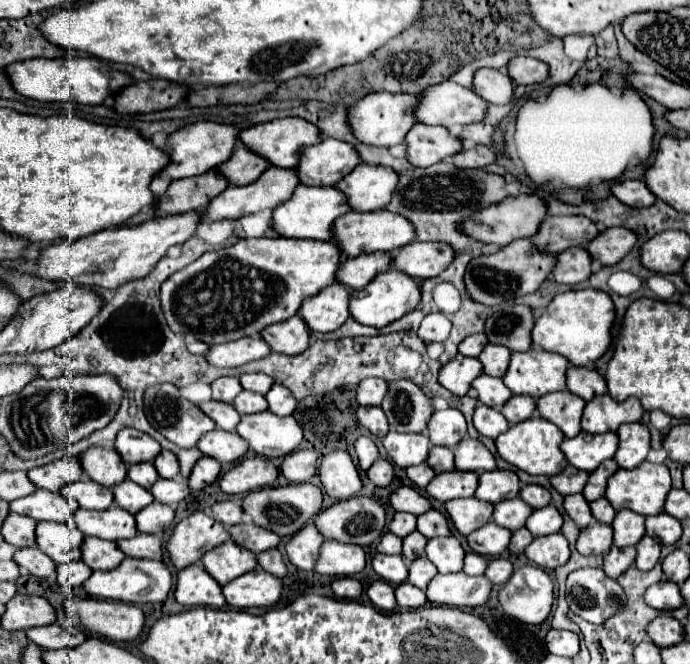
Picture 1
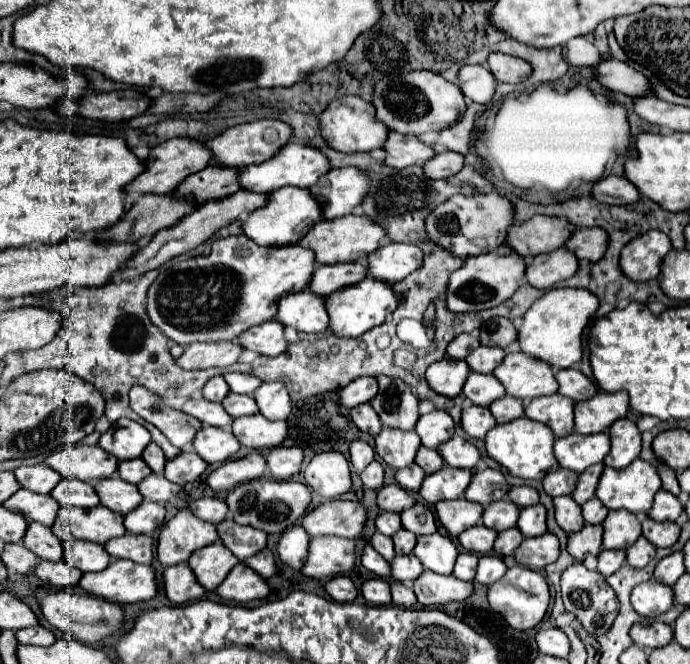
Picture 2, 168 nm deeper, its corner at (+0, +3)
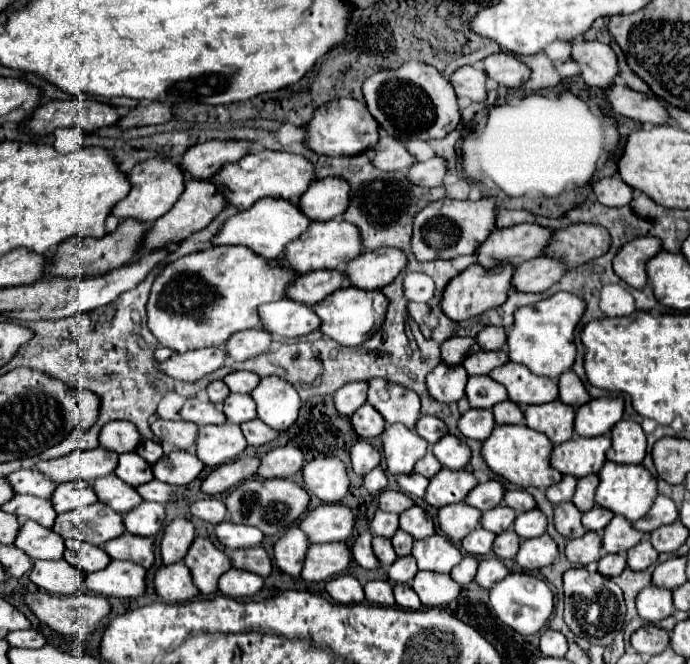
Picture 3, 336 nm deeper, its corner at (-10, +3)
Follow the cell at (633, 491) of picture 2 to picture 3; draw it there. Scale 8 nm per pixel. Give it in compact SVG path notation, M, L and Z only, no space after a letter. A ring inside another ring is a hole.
M606 462L602 466L602 470L598 472L598 478L600 478L600 484L596 488L594 502L602 508L608 508L614 514L620 514L620 516L628 518L630 522L636 522L638 518L642 518L650 510L654 498L658 496L656 480L650 476L650 472L642 464Z

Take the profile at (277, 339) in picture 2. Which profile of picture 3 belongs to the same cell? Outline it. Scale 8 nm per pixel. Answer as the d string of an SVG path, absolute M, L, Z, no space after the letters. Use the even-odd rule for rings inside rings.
M250 328L250 330L242 330L238 334L232 334L226 340L226 354L230 354L232 360L246 360L252 356L258 356L262 352L268 350L272 338L266 330L262 328Z

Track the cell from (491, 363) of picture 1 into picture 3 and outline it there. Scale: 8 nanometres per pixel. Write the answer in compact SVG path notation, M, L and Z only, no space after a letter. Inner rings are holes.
M480 350L480 352L470 354L470 356L462 362L462 366L466 368L466 372L468 372L470 376L474 376L474 374L482 376L482 374L490 374L492 368L502 366L502 364L506 364L506 362L508 362L508 354L502 352L502 350L496 350L496 352Z

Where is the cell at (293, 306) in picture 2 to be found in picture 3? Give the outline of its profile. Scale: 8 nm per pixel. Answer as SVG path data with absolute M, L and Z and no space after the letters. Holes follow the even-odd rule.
M288 298L258 306L260 328L268 330L272 336L296 338L318 330L318 316L310 306L292 302Z

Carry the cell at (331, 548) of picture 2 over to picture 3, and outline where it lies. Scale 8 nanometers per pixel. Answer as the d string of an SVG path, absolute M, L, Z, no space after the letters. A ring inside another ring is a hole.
M344 542L310 544L302 568L302 578L306 582L322 582L338 576L348 568L350 558L350 548Z

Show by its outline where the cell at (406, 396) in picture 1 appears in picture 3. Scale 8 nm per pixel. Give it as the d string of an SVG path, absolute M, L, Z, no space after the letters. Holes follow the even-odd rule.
M382 378L368 380L368 404L372 404L388 424L400 422L410 430L414 430L420 418L418 394Z

